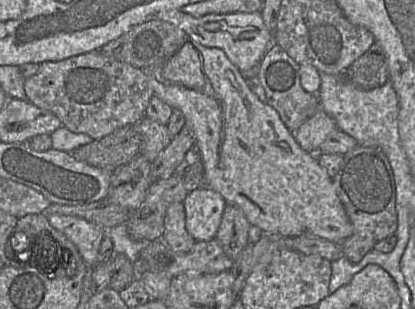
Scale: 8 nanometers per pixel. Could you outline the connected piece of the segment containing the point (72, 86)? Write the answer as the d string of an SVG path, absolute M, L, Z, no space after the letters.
M98 51L39 64L38 71L25 80L24 91L30 103L54 114L69 131L86 134L93 140L101 139L123 126L137 125L145 116L147 106L154 95L145 70L104 56Z

